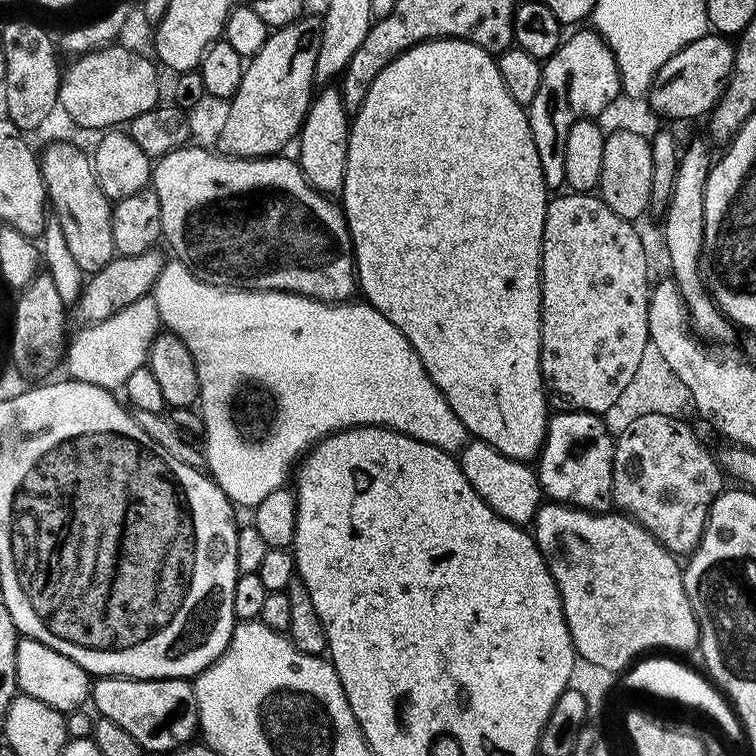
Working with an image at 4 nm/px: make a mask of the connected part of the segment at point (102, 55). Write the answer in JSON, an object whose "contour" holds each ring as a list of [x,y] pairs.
{"contour":[[[109,46],[87,52],[65,67],[60,81],[59,107],[80,128],[112,130],[127,125],[129,120],[157,107],[160,84],[156,81],[157,65],[128,48]]]}

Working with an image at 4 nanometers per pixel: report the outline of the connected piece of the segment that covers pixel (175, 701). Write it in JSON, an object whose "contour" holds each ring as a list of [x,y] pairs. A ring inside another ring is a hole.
{"contour":[[[123,676],[100,678],[90,688],[91,707],[97,708],[100,716],[110,718],[117,726],[122,726],[134,742],[138,742],[145,753],[164,752],[170,754],[175,748],[193,743],[200,727],[196,689],[187,679],[182,680],[134,680]]]}

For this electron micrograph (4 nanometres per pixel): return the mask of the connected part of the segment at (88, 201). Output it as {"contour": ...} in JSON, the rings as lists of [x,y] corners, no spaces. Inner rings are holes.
{"contour":[[[52,144],[38,156],[48,202],[54,219],[62,226],[67,249],[84,274],[102,270],[116,255],[114,230],[112,229],[113,201],[102,194],[98,178],[94,174],[92,157],[87,151],[72,144]]]}

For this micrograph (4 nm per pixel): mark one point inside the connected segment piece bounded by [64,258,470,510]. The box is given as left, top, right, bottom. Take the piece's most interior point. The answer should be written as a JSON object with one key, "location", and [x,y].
{"location":[278,372]}

